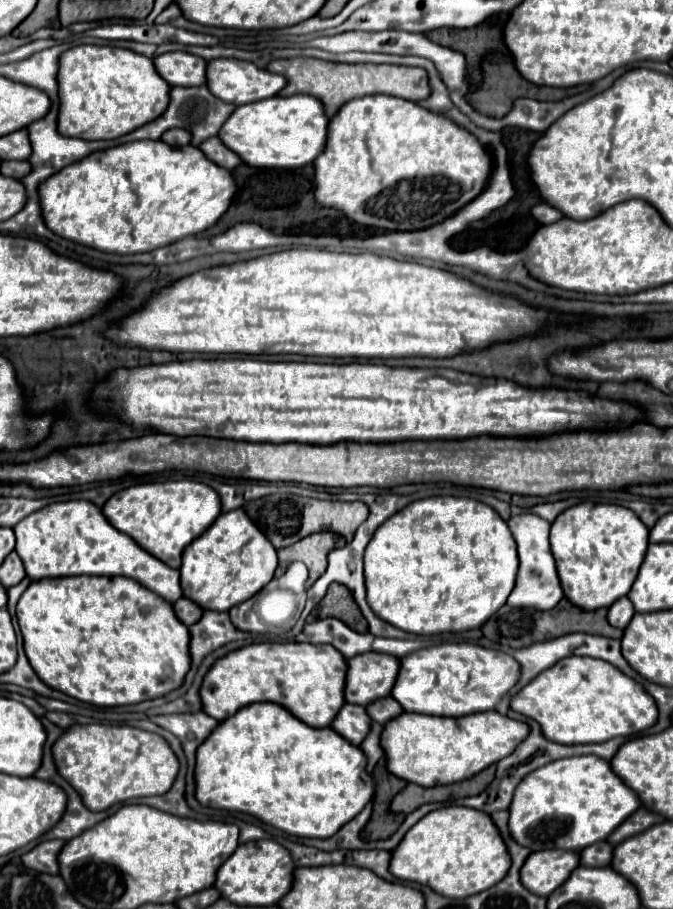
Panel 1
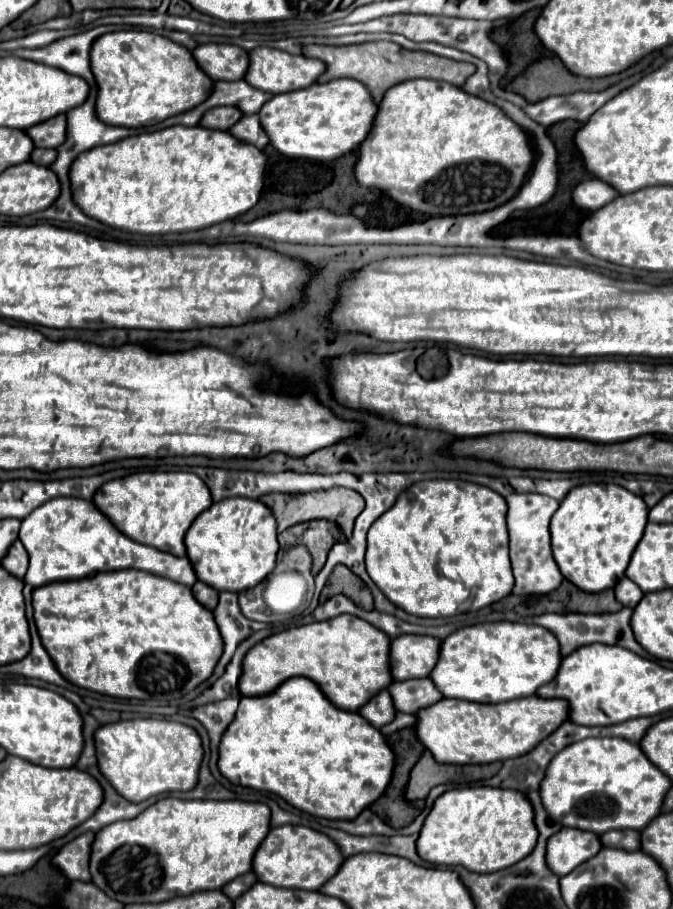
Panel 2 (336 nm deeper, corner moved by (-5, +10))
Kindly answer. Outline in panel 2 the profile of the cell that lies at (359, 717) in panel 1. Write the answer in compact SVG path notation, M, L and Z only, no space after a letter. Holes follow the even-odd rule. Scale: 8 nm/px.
M381 690L377 696L373 696L361 710L359 714L369 720L375 728L383 728L395 718L395 706L391 700L391 694L387 690Z

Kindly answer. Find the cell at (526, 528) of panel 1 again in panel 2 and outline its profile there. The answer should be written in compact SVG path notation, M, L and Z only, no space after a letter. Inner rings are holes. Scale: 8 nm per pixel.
M509 494L507 496L507 528L509 528L509 556L515 578L513 594L549 594L559 588L563 576L551 554L549 520L559 502L543 494Z

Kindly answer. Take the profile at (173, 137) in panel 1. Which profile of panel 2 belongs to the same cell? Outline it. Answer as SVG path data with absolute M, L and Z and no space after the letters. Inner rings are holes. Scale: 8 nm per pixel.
M219 106L219 108L211 108L203 118L201 118L201 126L203 128L213 128L213 130L227 130L231 128L231 124L235 124L243 114L239 112L239 108L235 106Z

